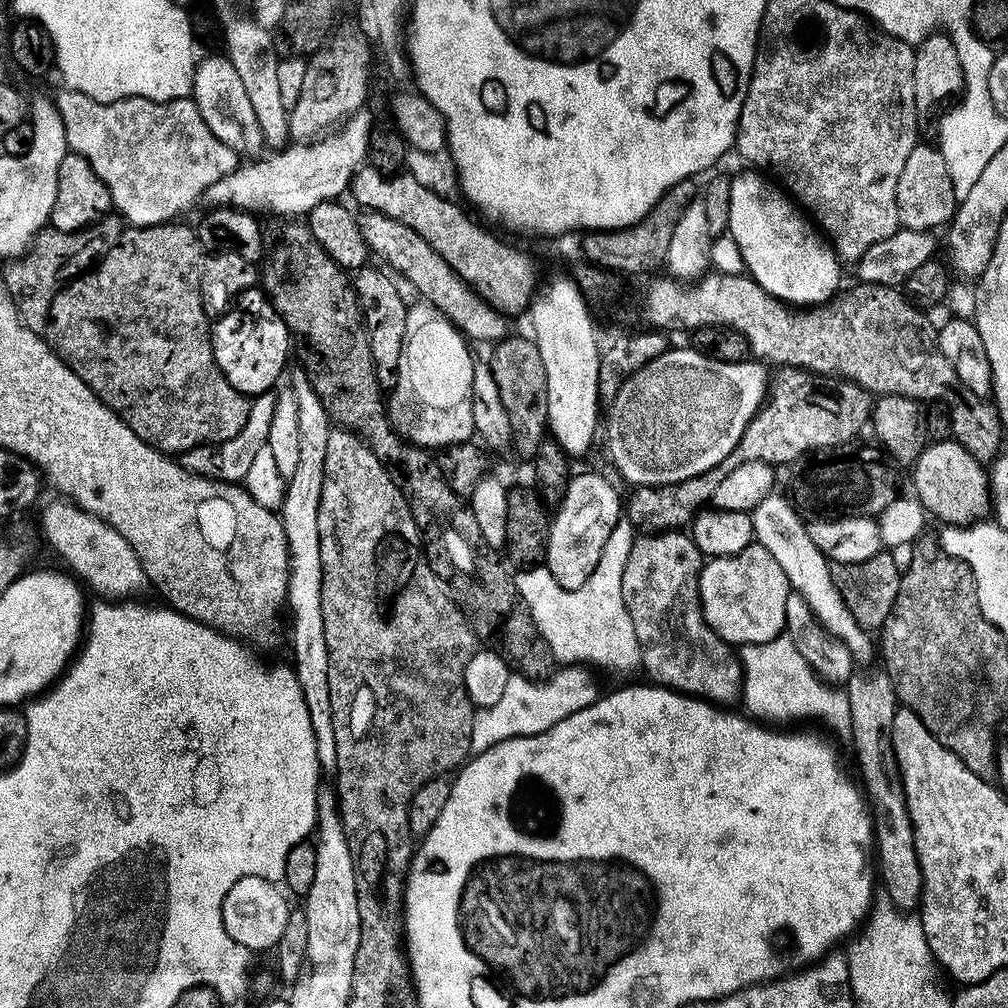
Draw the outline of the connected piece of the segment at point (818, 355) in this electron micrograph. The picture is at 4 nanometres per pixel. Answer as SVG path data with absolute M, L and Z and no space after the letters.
M713 271L704 276L698 286L698 312L690 312L694 314L694 322L661 320L657 325L661 331L731 328L748 337L751 355L761 361L773 360L776 364L793 364L796 368L813 368L816 372L832 372L837 368L866 391L876 392L877 397L905 396L917 402L941 400L952 415L951 439L985 466L997 458L995 407L964 385L955 363L944 356L936 344L938 332L934 324L932 328L931 322L920 313L923 311L910 302L899 287L859 286L849 296L833 299L830 306L805 310L800 306L789 306L762 290L762 286L747 274L735 276Z

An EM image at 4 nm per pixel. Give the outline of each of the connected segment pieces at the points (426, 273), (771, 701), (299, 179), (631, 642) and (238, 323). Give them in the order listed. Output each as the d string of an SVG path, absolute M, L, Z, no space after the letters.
M364 210L358 216L362 238L366 242L369 253L380 260L385 260L400 276L405 276L412 283L412 288L417 292L416 296L421 300L428 300L437 307L437 310L454 325L460 329L469 341L492 340L499 342L509 335L509 317L503 316L501 312L495 312L480 295L466 283L463 278L410 226L398 222L381 212Z
M787 634L776 636L770 642L741 645L738 659L742 669L741 699L749 715L758 716L756 718L760 720L764 717L784 722L812 718L826 724L844 740L851 737L847 689L833 690L828 687Z
M365 106L357 113L350 116L339 130L331 131L326 135L321 134L311 142L289 143L281 150L272 149L263 141L256 152L249 152L247 157L239 163L225 178L219 179L204 192L203 203L207 203L211 209L233 207L239 211L247 211L251 214L266 212L276 216L288 216L284 218L302 218L324 201L339 199L349 191L352 183L352 175L361 167L368 155L368 144L374 130L374 114L371 107Z
M533 566L517 571L514 579L518 594L524 599L524 604L530 610L538 626L540 637L550 646L557 661L568 666L577 664L591 666L593 669L609 668L612 672L632 672L635 668L641 667L640 643L634 634L634 622L630 622L630 614L624 605L619 579L615 575L599 576L594 574L584 585L573 592L558 586L558 582L554 582L546 566Z
M271 303L244 304L225 311L215 321L212 333L212 353L216 364L222 370L226 382L244 396L255 398L264 392L271 392L277 386L276 379L289 367L288 340L290 333L284 320Z

